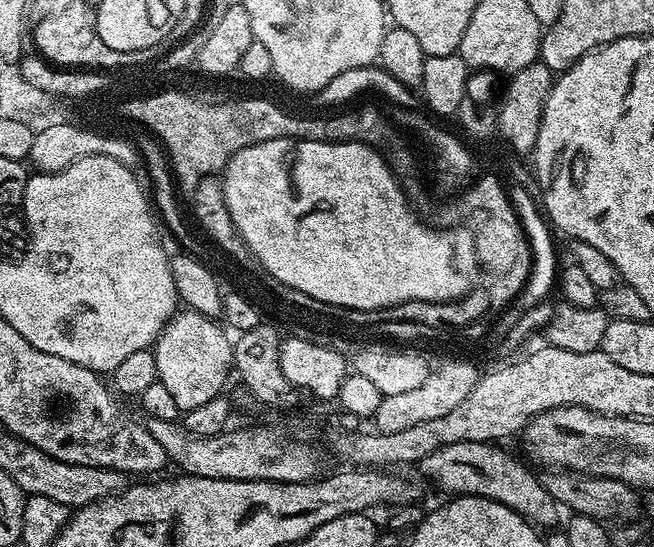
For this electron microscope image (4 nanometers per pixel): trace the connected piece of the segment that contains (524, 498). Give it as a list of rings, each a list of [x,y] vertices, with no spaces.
[[[454,442],[450,446],[442,446],[420,460],[418,471],[425,481],[428,479],[430,483],[437,484],[444,492],[452,492],[448,494],[453,497],[481,496],[496,500],[523,516],[529,524],[544,530],[552,530],[559,525],[556,523],[560,520],[562,508],[546,490],[543,479],[539,475],[536,477],[520,461],[507,456],[495,443]]]

